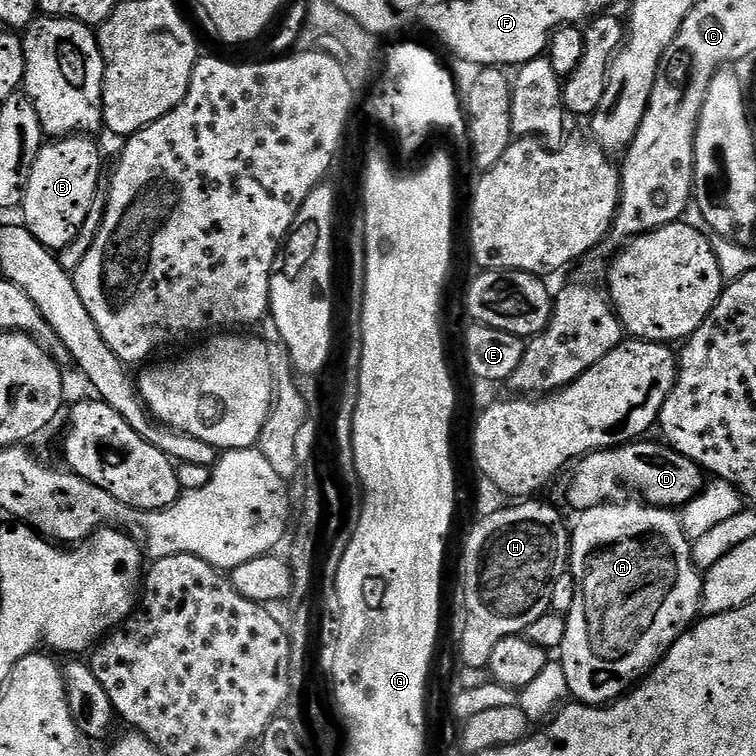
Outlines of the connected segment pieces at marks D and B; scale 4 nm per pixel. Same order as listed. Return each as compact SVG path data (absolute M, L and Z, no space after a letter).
M641 438L631 444L622 444L618 448L603 448L600 452L581 456L575 461L571 469L572 477L568 480L569 506L576 508L575 510L583 510L593 508L595 504L603 504L619 484L637 488L641 492L639 495L647 503L658 508L675 509L677 506L689 504L706 486L704 469L690 458L668 447L667 443L651 444L650 441L651 439Z
M77 134L74 136L66 136L63 138L53 139L51 142L45 143L41 147L40 153L34 158L34 166L30 170L30 178L26 182L26 194L24 195L24 202L22 205L22 213L24 212L24 220L22 220L23 227L28 229L30 234L34 234L34 238L38 238L38 242L42 242L42 246L59 250L70 246L70 242L74 242L74 238L78 238L78 230L82 230L82 222L86 222L86 214L90 214L90 206L98 198L99 190L102 188L102 180L100 184L100 148L95 144L95 139L89 138L84 134Z

